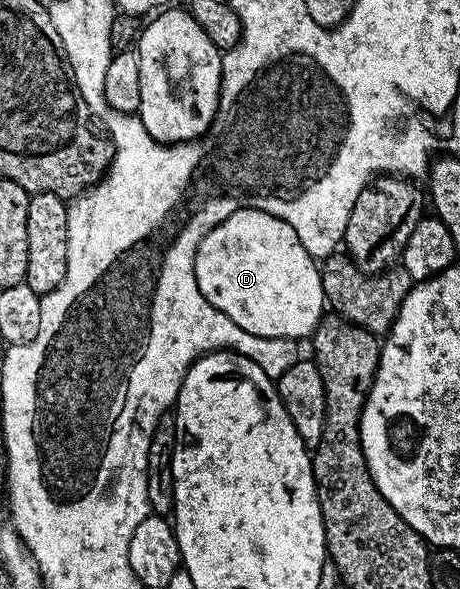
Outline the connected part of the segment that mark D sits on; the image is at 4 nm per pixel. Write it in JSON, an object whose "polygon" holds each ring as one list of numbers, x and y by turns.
{"polygon":[[245,204,226,216,222,224,209,230,208,235,200,241,194,260,194,276,208,303,234,320,234,324,238,324,246,332,263,338,307,339,320,323,320,309,326,306,322,270,317,259,311,258,306,252,294,228,286,224,286,220,267,214,265,210,258,210,251,204]]}

